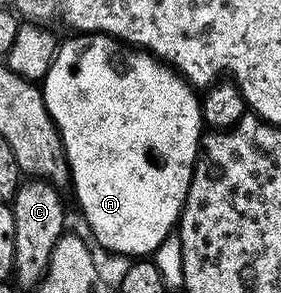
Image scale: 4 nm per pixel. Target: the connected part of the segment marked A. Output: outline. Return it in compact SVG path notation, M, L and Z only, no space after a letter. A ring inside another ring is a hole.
M76 34L70 36L57 47L50 71L42 79L41 90L44 103L51 118L59 129L63 140L64 151L67 154L71 189L74 188L76 200L80 210L88 222L99 244L113 250L116 254L132 254L128 256L152 256L162 244L162 240L173 233L179 223L180 211L184 208L184 201L192 183L192 169L196 167L196 155L200 148L202 137L202 119L200 117L200 98L197 91L188 85L187 80L177 74L167 62L149 54L143 48L126 48L119 38L112 38L108 34Z

